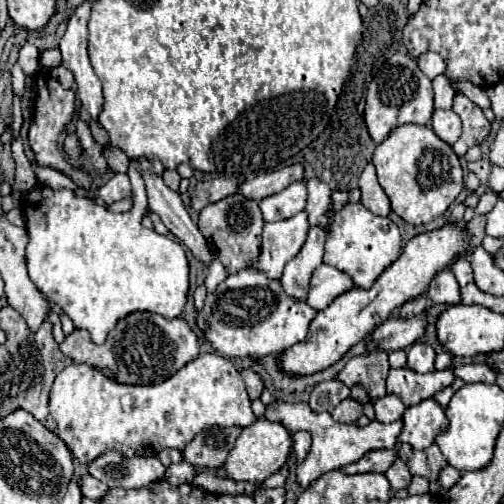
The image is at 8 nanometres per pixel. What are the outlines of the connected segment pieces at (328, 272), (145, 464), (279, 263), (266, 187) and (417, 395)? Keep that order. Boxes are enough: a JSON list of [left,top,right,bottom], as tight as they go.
[[305,264,355,310],[89,452,167,488],[255,210,309,278],[237,164,303,202],[387,368,455,406]]

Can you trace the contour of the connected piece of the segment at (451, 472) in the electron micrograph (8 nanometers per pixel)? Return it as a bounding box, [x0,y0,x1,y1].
[439,466,461,490]

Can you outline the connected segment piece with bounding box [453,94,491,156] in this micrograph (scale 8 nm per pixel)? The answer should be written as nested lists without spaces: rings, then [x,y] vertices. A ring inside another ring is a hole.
[[[457,94],[455,96],[455,104],[453,104],[453,112],[461,118],[463,122],[463,134],[459,136],[459,140],[453,144],[453,150],[457,156],[463,156],[471,146],[481,146],[489,134],[491,134],[491,124],[487,122],[487,118],[483,116],[483,110],[473,104],[467,96]]]

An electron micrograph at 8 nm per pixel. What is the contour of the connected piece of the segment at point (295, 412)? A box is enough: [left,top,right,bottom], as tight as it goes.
[265,402,403,488]

